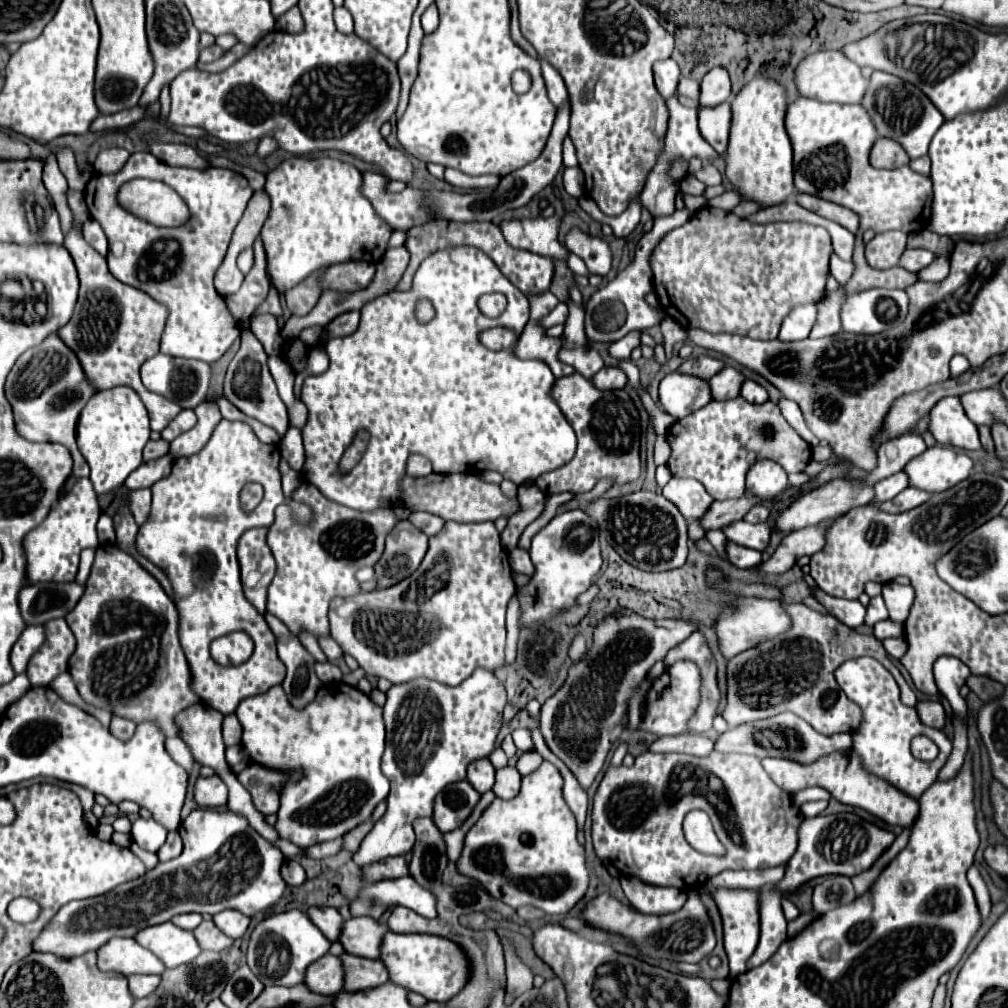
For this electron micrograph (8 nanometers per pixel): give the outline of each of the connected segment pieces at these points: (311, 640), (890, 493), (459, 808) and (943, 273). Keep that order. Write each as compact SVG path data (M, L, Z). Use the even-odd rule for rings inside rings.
M300 631L300 633L298 633L298 639L302 641L302 645L304 645L310 653L314 653L314 659L316 659L316 661L326 661L326 655L324 655L322 649L318 647L318 641L316 641L316 637L314 637L312 633Z
M900 471L896 475L890 475L890 477L886 477L886 479L882 479L882 481L878 481L874 485L874 499L872 499L872 503L876 505L876 503L884 503L888 499L894 499L906 487L908 487L906 473Z
M468 781L450 783L434 799L432 819L436 827L442 833L452 831L454 827L460 827L460 823L470 815L478 799L480 799L480 793L474 791L474 787Z
M940 255L936 257L928 267L924 267L920 273L918 273L918 279L920 281L932 281L932 283L940 283L948 277L948 271L950 271L950 265L948 265L948 257Z

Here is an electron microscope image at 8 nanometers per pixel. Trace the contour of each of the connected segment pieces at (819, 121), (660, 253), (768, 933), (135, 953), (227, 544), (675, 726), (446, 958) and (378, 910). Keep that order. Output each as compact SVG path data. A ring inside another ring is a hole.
M798 97L786 109L786 131L794 149L794 183L802 193L818 195L826 201L844 205L852 209L860 217L860 231L904 231L914 233L928 227L930 221L930 205L932 205L932 181L926 175L920 175L904 165L894 171L874 169L868 163L868 153L876 141L876 127L866 115L862 105L840 105L840 103L822 103L816 99Z
M704 207L696 211L686 225L660 239L650 255L650 267L660 307L684 329L736 333L752 339L776 339L784 317L794 307L818 303L824 297L830 255L830 235L822 227L798 221L756 225L730 211Z
M772 885L762 887L762 905L760 905L760 921L762 921L762 931L760 931L760 941L754 951L754 955L748 959L748 969L760 967L766 963L776 949L786 941L786 919L780 907L780 895L772 891Z
M126 937L110 939L96 951L96 955L98 955L98 967L102 971L122 973L126 977L134 973L160 975L164 971L160 959L152 951L142 949L134 939Z
M222 419L208 443L202 447L202 451L190 455L190 457L180 457L174 463L174 469L170 477L158 481L152 487L152 513L146 525L142 525L140 535L136 537L136 551L154 563L158 569L162 569L172 585L174 591L174 603L178 611L178 637L180 645L184 649L186 661L190 665L190 675L192 675L192 691L210 707L220 711L222 715L234 713L238 703L246 697L254 697L260 693L266 693L270 687L282 683L286 675L284 663L278 659L276 653L276 637L270 631L268 623L264 621L262 613L258 613L252 603L244 597L242 583L240 583L240 565L236 559L236 543L240 535L252 527L270 527L274 523L274 509L284 501L282 495L282 485L280 485L280 455L276 455L276 445L266 445L262 443L250 425L242 421L226 421ZM246 483L262 483L264 487L264 499L256 507L254 513L246 515L240 509L238 493ZM234 631L244 631L252 637L254 641L254 653L250 661L244 661L240 665L218 665L212 655L210 655L210 643L216 637L234 633Z
M678 661L676 665L668 667L652 685L646 697L646 715L640 721L640 729L654 733L658 737L664 735L682 735L688 731L686 723L694 715L700 701L700 673L698 667L690 661Z
M388 931L382 939L380 959L386 965L392 983L420 993L428 1001L448 1001L450 995L456 995L460 991L468 977L468 959L464 951L456 943L450 943L448 939L436 935L400 935Z
M410 875L398 879L384 879L372 885L364 885L350 903L352 917L380 919L386 909L408 907L422 917L436 917L436 899L430 891L418 887Z

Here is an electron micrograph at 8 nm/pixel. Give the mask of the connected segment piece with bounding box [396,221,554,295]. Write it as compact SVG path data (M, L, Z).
M438 221L438 223L428 223L428 225L414 225L406 231L406 241L404 247L410 253L410 265L404 271L396 291L408 291L412 287L412 277L418 269L418 265L432 253L436 253L438 249L446 249L446 247L454 247L454 245L470 245L470 247L478 247L482 249L498 267L500 271L506 275L506 279L516 285L524 295L532 295L532 293L540 293L540 291L548 291L552 275L554 275L554 265L548 257L530 253L530 251L522 251L522 249L514 249L506 243L506 239L502 237L502 231L498 229L498 225L494 223L456 223L456 221Z

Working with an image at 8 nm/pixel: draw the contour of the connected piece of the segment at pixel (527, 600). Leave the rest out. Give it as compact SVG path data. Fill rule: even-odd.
M582 509L558 513L542 531L532 537L530 559L536 567L530 583L518 589L522 609L520 625L538 625L538 619L554 619L562 609L574 607L576 597L584 593L600 571L600 541L596 521Z

